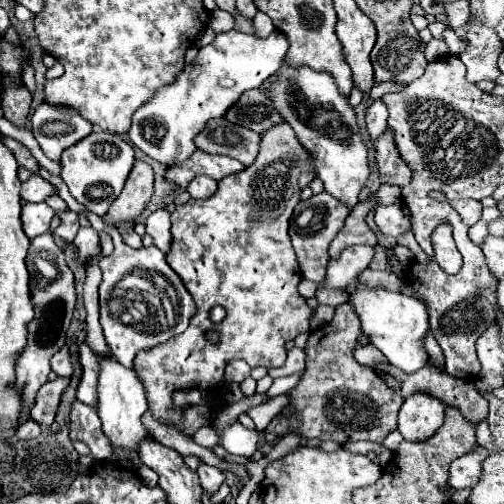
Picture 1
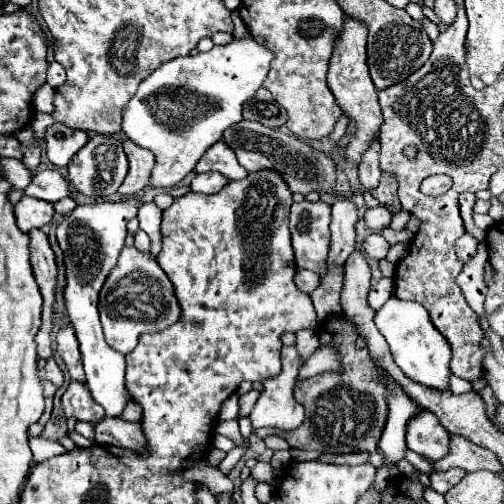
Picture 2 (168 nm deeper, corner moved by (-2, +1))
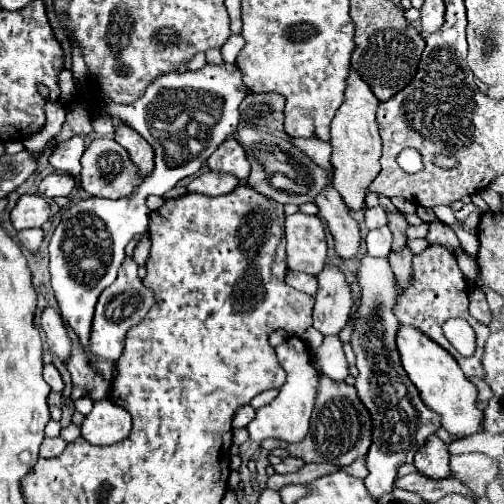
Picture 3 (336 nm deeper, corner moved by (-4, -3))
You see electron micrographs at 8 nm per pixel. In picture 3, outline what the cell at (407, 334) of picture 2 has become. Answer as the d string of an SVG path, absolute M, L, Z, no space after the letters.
M399 326L397 350L399 350L401 364L403 364L409 380L415 384L415 388L421 394L421 400L431 410L435 410L443 416L441 424L451 436L465 438L475 432L481 432L483 412L475 406L477 388L461 372L459 364L447 350L443 350L437 342L431 342L431 338L427 338L427 334L423 334L421 330L415 330L415 326Z

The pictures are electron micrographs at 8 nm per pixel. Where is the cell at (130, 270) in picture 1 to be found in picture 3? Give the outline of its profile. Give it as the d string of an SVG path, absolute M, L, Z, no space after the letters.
M127 256L123 266L119 268L119 276L117 280L103 290L103 294L99 296L97 308L95 308L95 318L93 318L93 334L91 334L91 350L95 356L99 358L107 358L107 360L117 360L123 352L123 342L125 342L125 334L127 330L131 330L131 326L137 326L145 316L147 310L151 310L151 306L157 304L155 292L147 286L143 286L143 280L137 274L137 264L133 260L133 256Z

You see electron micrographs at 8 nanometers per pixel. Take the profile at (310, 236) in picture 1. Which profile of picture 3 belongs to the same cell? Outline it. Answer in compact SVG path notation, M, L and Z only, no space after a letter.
M297 212L285 220L287 266L307 274L319 274L327 258L325 224L319 216Z

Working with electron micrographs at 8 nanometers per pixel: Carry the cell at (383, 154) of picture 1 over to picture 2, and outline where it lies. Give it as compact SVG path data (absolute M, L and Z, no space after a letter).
M383 174L379 188L373 190L373 196L375 196L391 214L401 212L401 202L399 202L399 198L397 198L397 180L389 178L389 174Z

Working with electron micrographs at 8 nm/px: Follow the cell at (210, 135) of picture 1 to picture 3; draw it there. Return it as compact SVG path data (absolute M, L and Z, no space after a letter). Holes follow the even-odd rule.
M241 126L237 128L237 132L233 134L233 138L245 148L247 160L251 164L251 174L247 178L247 184L251 188L255 188L259 194L265 194L281 204L305 204L305 202L313 202L325 188L329 178L333 176L333 168L331 170L323 170L321 166L315 166L315 162L311 162L311 158L307 158L305 154L301 154L301 150L295 150L295 146L291 146L291 142L287 138L281 138L277 134L271 132L263 132L263 130L255 130L255 126ZM279 170L283 174L287 174L289 178L293 178L293 182L297 184L297 192L287 192L287 190L277 190L271 186L269 178L271 174ZM303 176L303 188L299 188L299 178Z

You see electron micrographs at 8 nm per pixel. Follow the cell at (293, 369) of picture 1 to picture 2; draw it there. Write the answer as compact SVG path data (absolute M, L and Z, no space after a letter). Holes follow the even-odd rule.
M283 346L281 348L281 364L283 364L283 370L279 376L267 380L263 386L265 390L261 392L259 400L255 402L251 414L249 414L249 420L251 420L251 426L253 428L281 428L281 430L295 430L305 414L303 414L303 408L299 408L295 396L293 396L293 388L295 388L295 382L297 382L297 376L299 376L299 368L303 366L301 358L299 358L299 352L295 346ZM299 408L299 410L297 410Z

